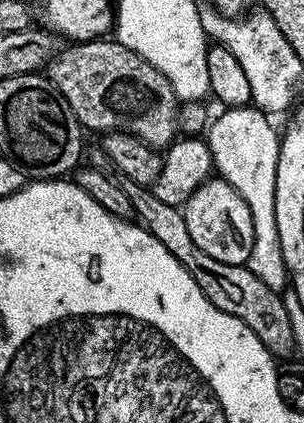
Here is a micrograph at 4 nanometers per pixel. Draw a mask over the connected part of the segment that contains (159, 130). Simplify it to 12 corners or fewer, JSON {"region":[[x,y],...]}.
{"region":[[115,38],[76,41],[46,78],[81,128],[157,149],[178,135],[170,81]]}

